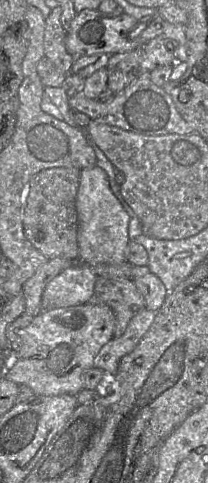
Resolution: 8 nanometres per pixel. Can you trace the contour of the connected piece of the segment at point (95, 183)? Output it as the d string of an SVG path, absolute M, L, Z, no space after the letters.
M99 166L81 170L76 198L79 260L86 265L127 262L130 217L113 194L106 172Z

